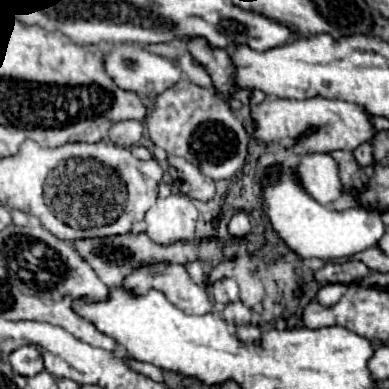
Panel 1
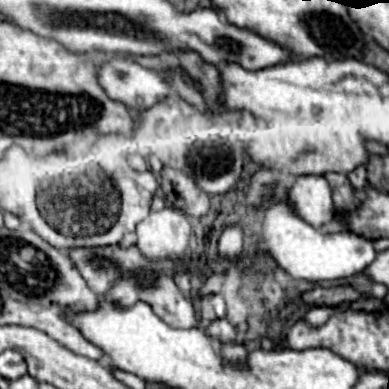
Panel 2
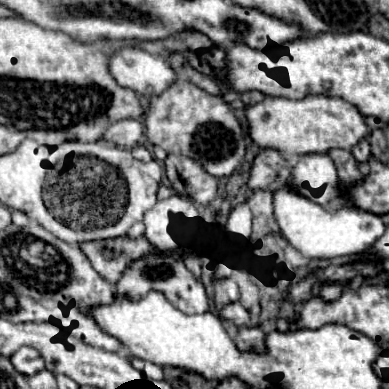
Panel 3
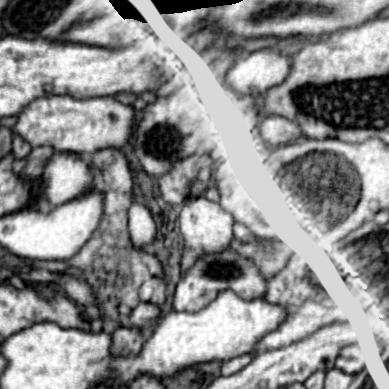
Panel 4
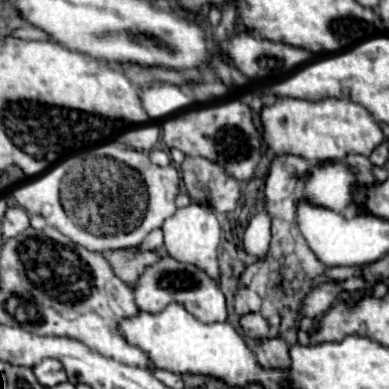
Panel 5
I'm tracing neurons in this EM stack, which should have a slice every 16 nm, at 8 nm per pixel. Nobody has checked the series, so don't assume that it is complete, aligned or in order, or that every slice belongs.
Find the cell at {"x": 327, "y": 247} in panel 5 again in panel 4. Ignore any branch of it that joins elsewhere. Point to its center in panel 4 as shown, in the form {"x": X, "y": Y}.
{"x": 54, "y": 236}

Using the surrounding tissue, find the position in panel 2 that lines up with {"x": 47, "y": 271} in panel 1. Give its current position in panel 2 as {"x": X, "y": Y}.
{"x": 36, "y": 276}

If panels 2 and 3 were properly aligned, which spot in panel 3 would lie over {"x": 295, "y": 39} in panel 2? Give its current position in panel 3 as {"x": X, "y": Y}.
{"x": 301, "y": 17}

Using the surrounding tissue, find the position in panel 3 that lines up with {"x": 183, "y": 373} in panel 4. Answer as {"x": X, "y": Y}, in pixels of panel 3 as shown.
{"x": 197, "y": 375}

